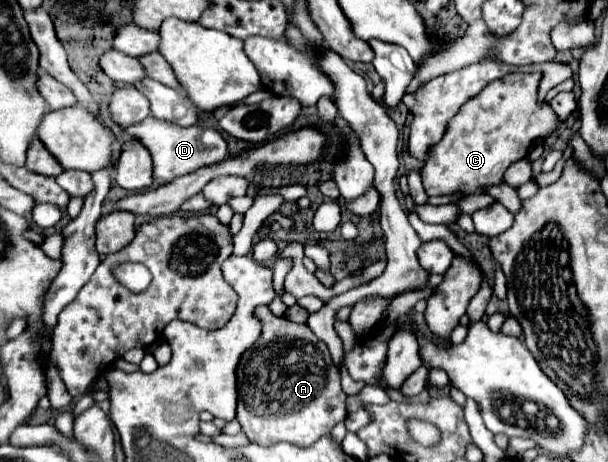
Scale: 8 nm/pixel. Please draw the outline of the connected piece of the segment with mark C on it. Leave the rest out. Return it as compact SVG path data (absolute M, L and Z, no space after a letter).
M510 73L488 83L480 95L470 99L458 115L448 123L444 139L430 149L430 155L420 171L428 195L450 195L454 191L482 193L484 187L498 185L504 171L528 155L536 137L550 137L560 119L552 107L538 105L540 73Z

